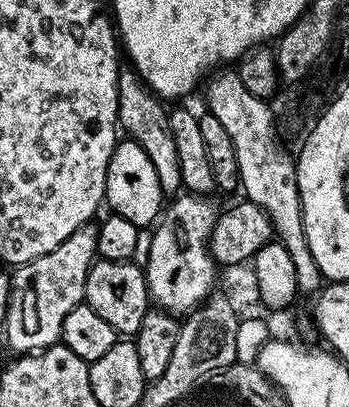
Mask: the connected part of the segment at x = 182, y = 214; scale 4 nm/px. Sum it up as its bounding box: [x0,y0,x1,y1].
[145,192,217,316]

